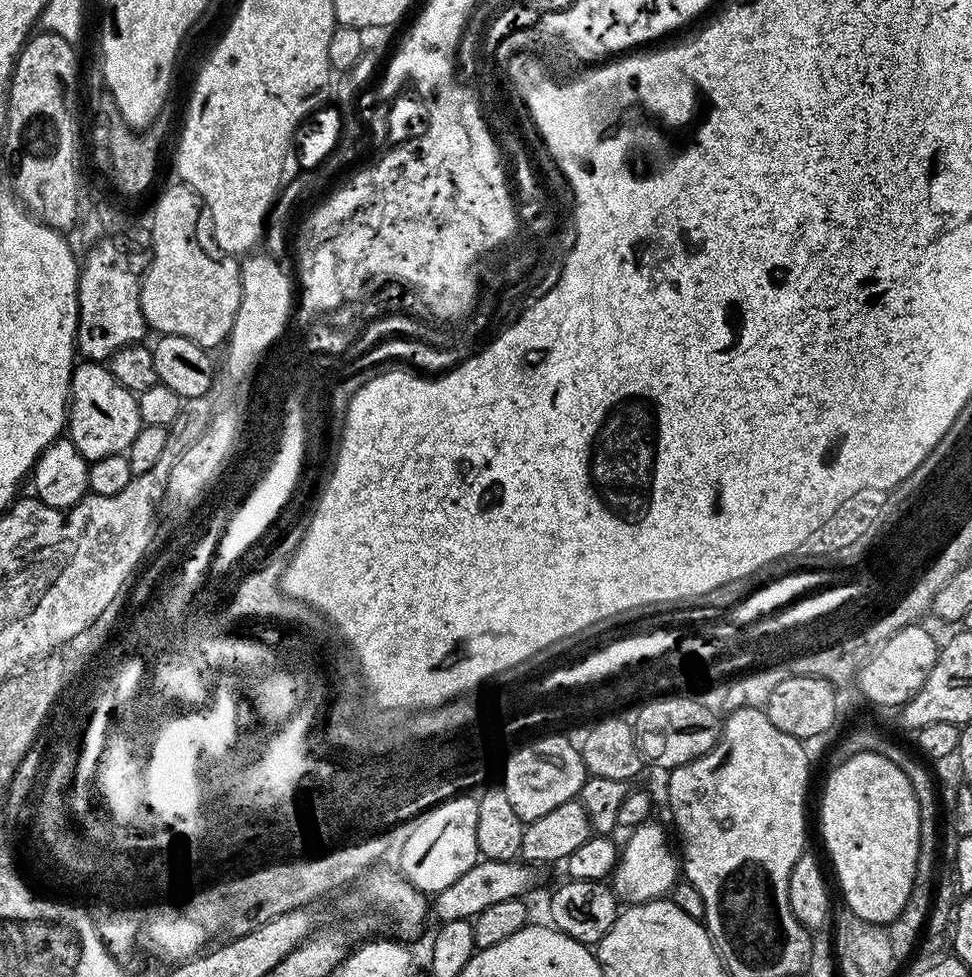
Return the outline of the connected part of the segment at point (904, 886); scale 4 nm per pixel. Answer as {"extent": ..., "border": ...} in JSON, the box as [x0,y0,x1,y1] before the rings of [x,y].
{"extent":[820,752,920,924],"border":[[[877,752],[849,756],[831,770],[820,800],[820,832],[824,835],[836,880],[844,891],[847,911],[875,924],[889,924],[902,914],[916,877],[916,859],[920,853],[920,811],[916,795],[901,768]]]}

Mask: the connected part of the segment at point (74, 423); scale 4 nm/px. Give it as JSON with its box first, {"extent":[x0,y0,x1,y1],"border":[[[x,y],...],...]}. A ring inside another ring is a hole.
{"extent":[66,362,140,462],"border":[[[80,362],[72,370],[72,391],[68,401],[68,422],[66,425],[67,439],[74,442],[74,446],[91,462],[98,458],[110,458],[110,454],[127,453],[130,442],[134,442],[140,429],[140,415],[138,414],[137,393],[126,390],[118,378],[114,378],[111,367],[100,362]]]}

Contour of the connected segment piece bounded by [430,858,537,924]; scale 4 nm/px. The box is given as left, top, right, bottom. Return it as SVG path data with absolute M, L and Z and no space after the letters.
M477 859L474 866L470 866L470 870L466 870L466 874L462 874L462 878L458 878L458 882L454 882L454 886L446 886L446 890L435 893L434 899L430 904L430 912L433 917L437 916L440 924L446 922L454 922L455 920L472 920L478 914L482 914L482 910L486 910L486 906L494 906L498 902L506 902L507 900L519 900L527 897L527 892L536 884L537 869L527 862L521 862L519 859L514 860L485 860Z

